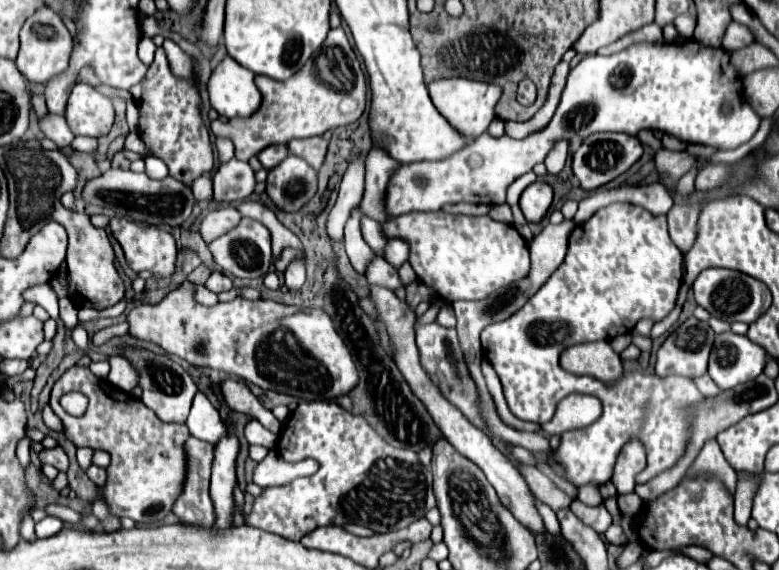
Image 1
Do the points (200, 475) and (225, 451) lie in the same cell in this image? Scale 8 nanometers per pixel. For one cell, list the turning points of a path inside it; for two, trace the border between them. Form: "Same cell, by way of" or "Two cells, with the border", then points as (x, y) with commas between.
Two cells, with the border (215, 444), (214, 462), (212, 463), (211, 483), (209, 488), (210, 497), (214, 502), (214, 509), (217, 515), (215, 524)

